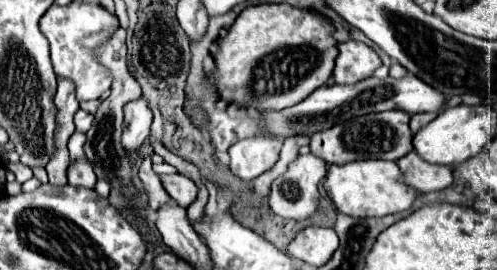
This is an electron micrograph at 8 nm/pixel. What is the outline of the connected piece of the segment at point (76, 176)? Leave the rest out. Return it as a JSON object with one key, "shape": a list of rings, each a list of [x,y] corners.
{"shape":[[[87,158],[75,162],[73,166],[69,166],[69,172],[67,172],[67,174],[69,174],[69,184],[71,184],[71,186],[95,188],[97,178],[95,178],[93,166],[91,166],[91,162],[87,162]]]}

